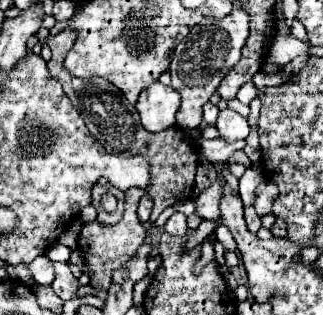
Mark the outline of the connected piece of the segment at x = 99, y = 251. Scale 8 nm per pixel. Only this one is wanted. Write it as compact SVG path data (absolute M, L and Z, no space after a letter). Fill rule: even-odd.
M128 188L126 190L126 202L124 202L124 216L120 222L116 224L102 224L98 220L88 222L82 226L80 238L78 238L78 252L84 258L84 262L88 264L90 270L90 284L94 288L102 288L108 290L110 288L110 276L114 270L118 270L120 266L124 266L138 250L138 246L144 242L146 238L146 228L140 224L138 216L136 216L136 208L138 208L138 200L142 198L144 190L142 188Z

